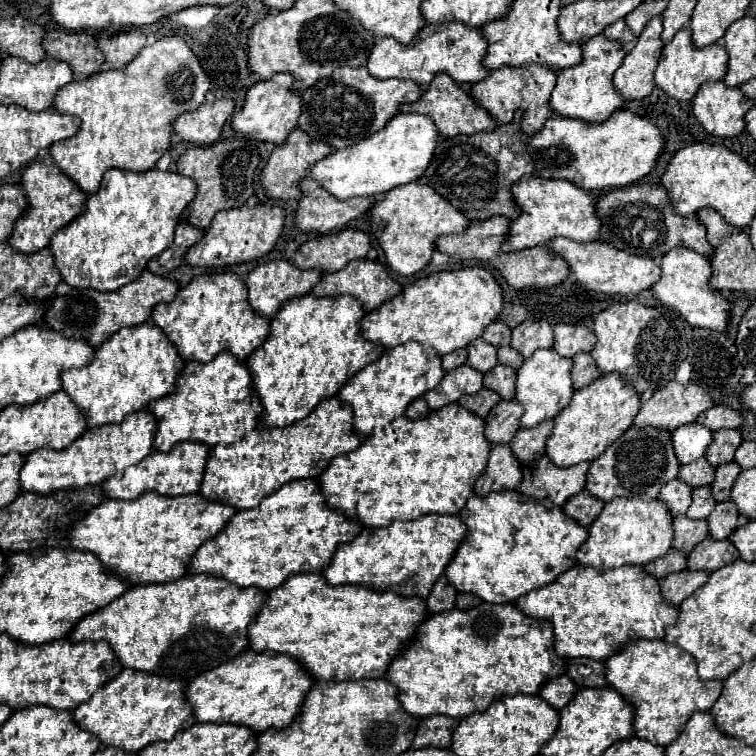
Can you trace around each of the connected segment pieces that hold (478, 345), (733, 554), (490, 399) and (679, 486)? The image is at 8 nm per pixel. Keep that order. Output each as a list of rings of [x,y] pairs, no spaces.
[[[475,338],[467,346],[467,352],[469,352],[467,364],[471,368],[475,368],[477,372],[481,372],[481,374],[485,374],[493,366],[497,366],[497,348],[491,346],[489,342],[485,342],[483,338]]]
[[[705,538],[699,542],[687,556],[687,570],[703,570],[715,572],[723,568],[727,562],[735,562],[739,558],[737,550],[729,540],[713,540]]]
[[[479,390],[477,394],[471,394],[471,396],[461,396],[459,398],[459,404],[467,410],[471,410],[473,414],[485,418],[489,414],[489,410],[499,402],[501,398],[493,392],[493,390]]]
[[[673,480],[669,484],[663,486],[661,494],[659,494],[659,500],[667,504],[671,516],[677,516],[677,514],[685,514],[689,504],[691,504],[691,486],[685,486],[681,480]]]

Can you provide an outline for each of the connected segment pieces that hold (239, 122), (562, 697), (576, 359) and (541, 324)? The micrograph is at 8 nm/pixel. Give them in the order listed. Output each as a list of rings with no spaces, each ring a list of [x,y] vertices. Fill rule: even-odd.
[[[273,74],[271,80],[253,84],[245,94],[243,108],[233,114],[231,128],[237,134],[253,140],[273,142],[273,144],[285,142],[287,134],[297,126],[297,118],[301,114],[301,100],[297,94],[291,92],[291,84],[293,84],[293,78],[289,74]]]
[[[565,674],[563,676],[557,676],[557,678],[551,678],[547,680],[541,688],[539,688],[539,696],[553,708],[563,708],[565,702],[569,702],[575,694],[577,686],[571,682],[571,678],[567,678]]]
[[[587,352],[575,354],[573,356],[573,368],[571,368],[571,380],[573,380],[573,388],[579,390],[587,384],[591,384],[593,380],[597,380],[601,374],[593,362],[593,358]]]
[[[525,320],[511,330],[511,346],[529,358],[535,350],[553,346],[553,328],[545,320]]]

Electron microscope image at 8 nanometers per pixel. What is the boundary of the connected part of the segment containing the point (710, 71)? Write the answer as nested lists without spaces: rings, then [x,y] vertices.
[[[679,30],[669,44],[665,44],[659,66],[655,70],[655,84],[671,98],[691,100],[699,86],[707,80],[723,80],[727,70],[727,54],[719,44],[711,44],[705,48],[695,48],[691,42],[689,30]]]

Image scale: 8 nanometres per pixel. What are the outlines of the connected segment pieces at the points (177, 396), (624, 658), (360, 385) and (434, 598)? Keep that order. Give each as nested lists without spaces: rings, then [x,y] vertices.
[[[227,350],[217,354],[213,362],[187,362],[179,372],[175,392],[147,404],[147,410],[153,412],[157,420],[153,448],[169,452],[177,442],[185,440],[213,448],[243,438],[249,430],[259,426],[261,416],[259,398],[249,390],[249,384],[251,374],[247,366]]]
[[[643,638],[639,642],[629,642],[621,654],[613,654],[613,658],[605,660],[605,680],[633,706],[635,736],[659,746],[671,744],[693,712],[709,710],[723,686],[717,680],[703,682],[697,676],[695,660],[685,650],[663,640]]]
[[[409,340],[391,350],[385,350],[379,362],[373,362],[359,370],[353,378],[349,378],[349,382],[345,382],[337,396],[351,406],[353,430],[359,434],[359,438],[365,438],[383,430],[393,418],[403,416],[407,404],[423,396],[427,390],[435,388],[443,374],[445,372],[441,368],[441,358],[437,356],[437,352],[431,346]]]
[[[441,576],[431,588],[431,594],[425,602],[429,612],[445,612],[455,606],[455,596],[457,596],[457,590],[447,582],[445,576]]]

